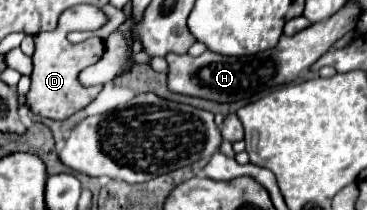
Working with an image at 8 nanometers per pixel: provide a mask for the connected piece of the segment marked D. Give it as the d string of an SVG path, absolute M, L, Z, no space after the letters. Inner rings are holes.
M61 30L55 32L43 32L35 36L35 52L33 52L33 72L31 72L31 88L27 92L27 106L33 114L53 118L53 120L65 120L71 114L79 112L87 104L91 104L97 94L103 90L101 86L81 86L79 84L79 72L95 62L101 60L105 52L105 42L101 38L89 38L81 44L71 44Z

